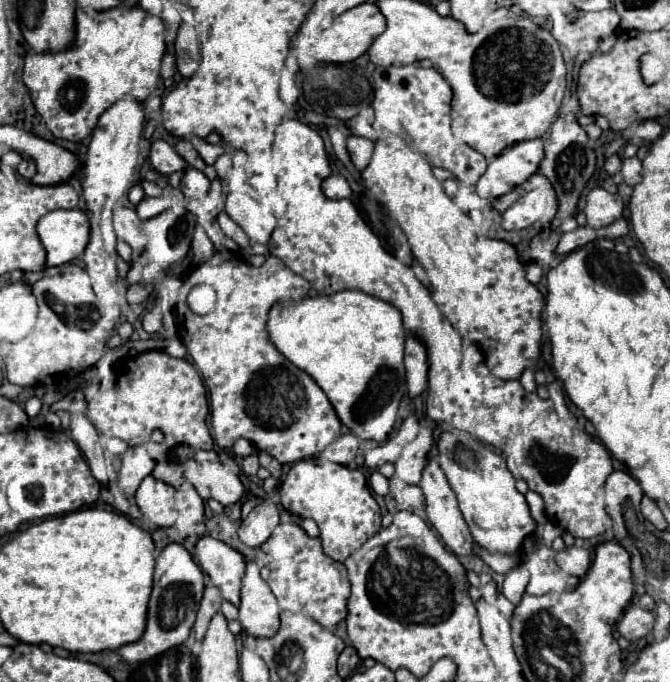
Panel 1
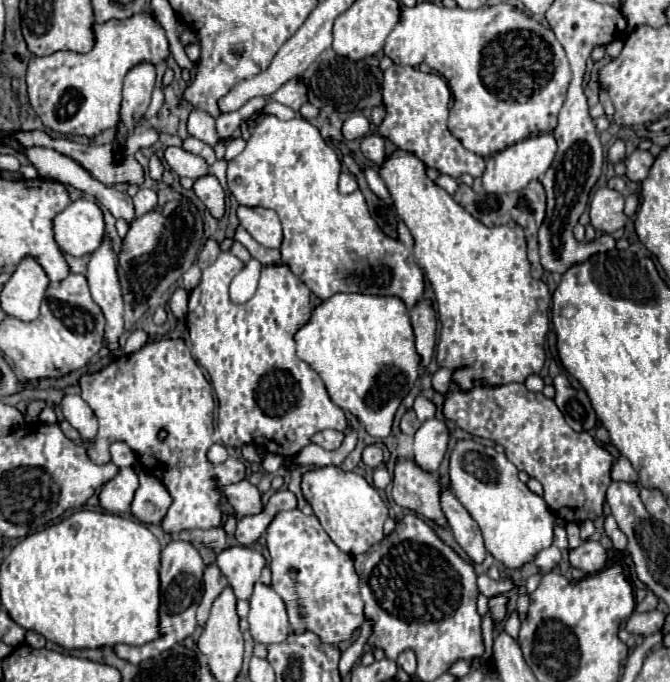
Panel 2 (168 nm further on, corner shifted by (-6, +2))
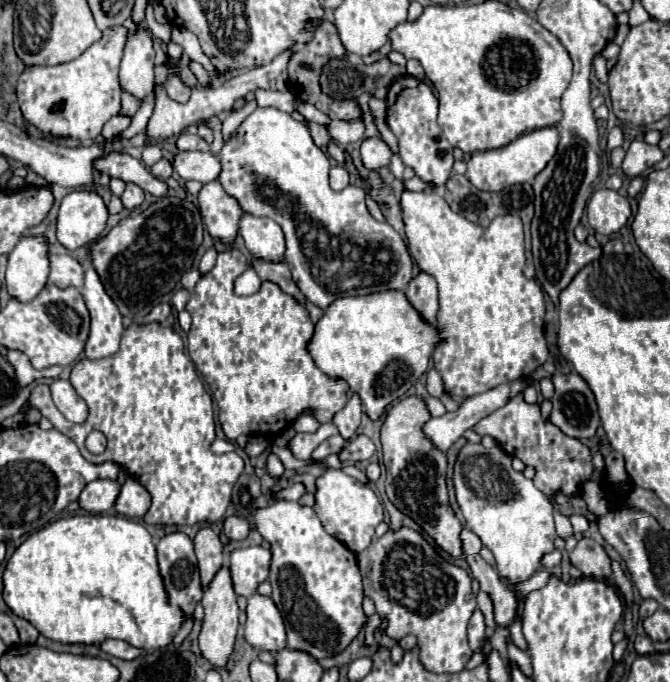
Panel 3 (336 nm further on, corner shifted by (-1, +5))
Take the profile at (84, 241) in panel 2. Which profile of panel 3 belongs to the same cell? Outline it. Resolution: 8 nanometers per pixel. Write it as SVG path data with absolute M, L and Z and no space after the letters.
M72 191L60 203L56 237L66 249L80 249L100 237L106 219L108 209L96 191Z

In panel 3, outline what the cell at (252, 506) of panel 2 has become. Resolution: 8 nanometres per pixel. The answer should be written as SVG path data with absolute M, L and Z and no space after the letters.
M248 487L240 489L240 503L252 509L252 525L270 543L272 563L268 581L272 585L272 601L286 623L288 647L308 651L316 659L346 649L366 623L356 555L324 531L312 507L302 507L296 501L276 501L268 509L256 509Z

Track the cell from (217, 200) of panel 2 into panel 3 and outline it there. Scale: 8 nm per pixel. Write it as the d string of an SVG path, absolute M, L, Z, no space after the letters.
M210 181L200 189L198 203L210 235L232 243L238 233L238 221L242 215L240 205L222 189L218 181Z

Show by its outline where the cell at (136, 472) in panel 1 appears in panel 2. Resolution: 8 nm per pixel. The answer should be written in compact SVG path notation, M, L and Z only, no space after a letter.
M121 468L119 474L101 488L101 492L99 492L101 508L105 508L107 512L113 512L113 514L125 514L131 508L137 484L139 484L139 480L137 480L135 470Z

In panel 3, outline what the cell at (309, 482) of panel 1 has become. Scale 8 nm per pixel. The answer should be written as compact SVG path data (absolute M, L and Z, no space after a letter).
M326 469L326 473L316 479L314 511L316 511L318 519L322 521L324 529L332 537L336 537L340 543L344 543L354 553L360 553L370 545L370 541L374 537L374 529L382 521L384 507L378 501L376 493L366 483L360 483L360 481L348 477L340 469Z

